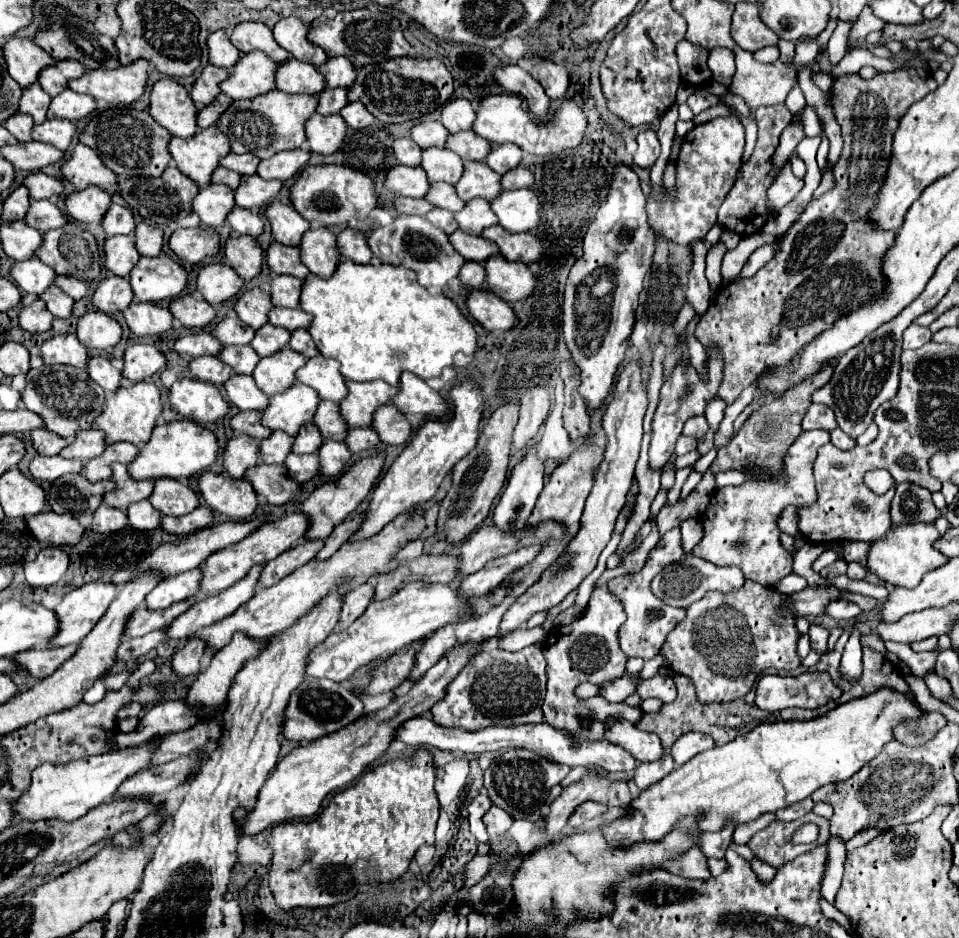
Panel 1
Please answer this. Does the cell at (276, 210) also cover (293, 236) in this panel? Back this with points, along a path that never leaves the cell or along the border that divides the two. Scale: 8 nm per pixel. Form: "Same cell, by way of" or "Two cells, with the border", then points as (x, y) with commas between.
Same cell, by way of (284, 223)

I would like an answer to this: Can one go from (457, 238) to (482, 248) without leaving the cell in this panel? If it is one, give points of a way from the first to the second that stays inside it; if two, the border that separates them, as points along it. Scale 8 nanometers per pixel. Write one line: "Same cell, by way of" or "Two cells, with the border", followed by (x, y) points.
Same cell, by way of (470, 241)

